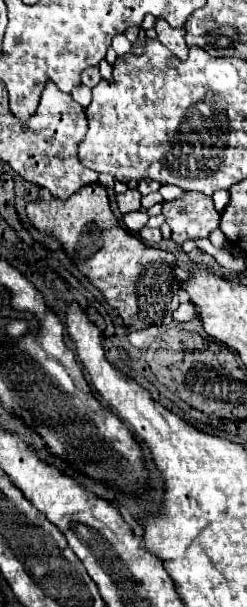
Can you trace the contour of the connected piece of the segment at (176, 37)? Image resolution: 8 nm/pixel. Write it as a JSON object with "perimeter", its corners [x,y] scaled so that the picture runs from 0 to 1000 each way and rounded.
{"perimeter":[[[636,33],[628,49],[636,49],[644,69],[668,79],[684,79],[725,99],[757,96],[757,72],[749,72],[749,63],[741,63],[741,56],[749,56],[741,46],[700,46],[668,33]]]}

